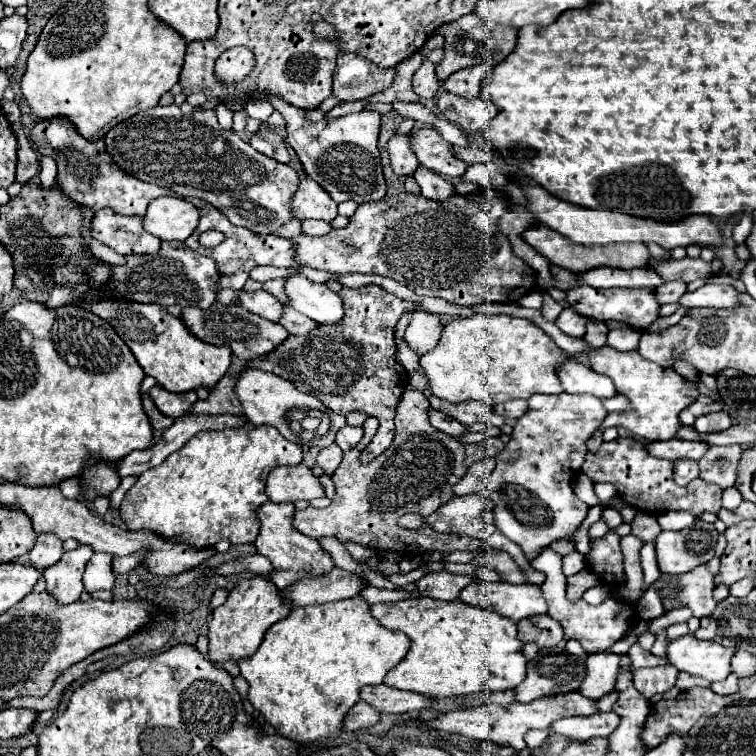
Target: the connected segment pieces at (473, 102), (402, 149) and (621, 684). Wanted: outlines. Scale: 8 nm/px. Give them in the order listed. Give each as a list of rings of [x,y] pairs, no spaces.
[[[448,91],[440,93],[438,109],[450,123],[456,123],[468,135],[486,129],[490,119],[496,115],[494,105],[486,101],[482,95],[476,95],[476,99],[464,99]]]
[[[396,133],[388,141],[390,163],[392,163],[392,171],[396,175],[412,175],[414,169],[418,167],[418,159],[412,153],[412,143],[410,141],[412,141],[410,135],[400,135],[400,133]]]
[[[622,655],[616,681],[618,701],[614,703],[614,711],[622,719],[618,729],[624,729],[622,733],[628,733],[628,745],[642,745],[642,751],[646,751],[646,745],[642,743],[642,731],[650,713],[650,701],[644,699],[644,695],[640,695],[640,691],[636,691],[636,687],[632,685],[632,673],[628,671],[628,665],[628,657]]]

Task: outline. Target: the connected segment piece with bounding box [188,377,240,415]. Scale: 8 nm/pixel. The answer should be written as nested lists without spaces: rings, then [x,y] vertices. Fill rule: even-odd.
[[[222,377],[216,387],[210,391],[208,399],[198,399],[192,405],[192,411],[188,413],[200,413],[200,411],[208,411],[208,415],[220,415],[220,413],[232,413],[232,415],[240,415],[240,401],[234,395],[234,383],[236,377]]]

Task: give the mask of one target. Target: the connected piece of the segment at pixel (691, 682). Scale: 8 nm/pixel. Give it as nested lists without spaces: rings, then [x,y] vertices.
[[[680,673],[678,675],[678,681],[676,681],[676,687],[680,691],[684,691],[684,689],[690,689],[690,687],[708,687],[710,683],[710,681],[702,677],[690,675],[689,673]]]

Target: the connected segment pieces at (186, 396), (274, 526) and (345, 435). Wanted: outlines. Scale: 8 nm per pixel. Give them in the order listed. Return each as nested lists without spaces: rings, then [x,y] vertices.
[[[160,385],[152,387],[148,393],[152,395],[156,407],[158,407],[164,415],[168,415],[168,417],[172,417],[172,419],[178,419],[180,415],[184,415],[184,413],[190,409],[190,405],[198,399],[196,391],[170,393],[170,391],[166,391],[164,387],[160,387]]]
[[[264,503],[258,509],[260,519],[260,535],[256,539],[256,549],[264,557],[270,559],[274,571],[272,581],[278,589],[288,589],[292,583],[298,583],[304,577],[318,577],[328,571],[332,571],[336,565],[328,551],[324,551],[316,539],[302,535],[298,529],[294,529],[294,505],[292,503]]]
[[[344,425],[338,433],[336,433],[336,445],[342,449],[342,451],[348,451],[352,449],[360,439],[362,439],[362,427],[350,427],[350,425]]]

